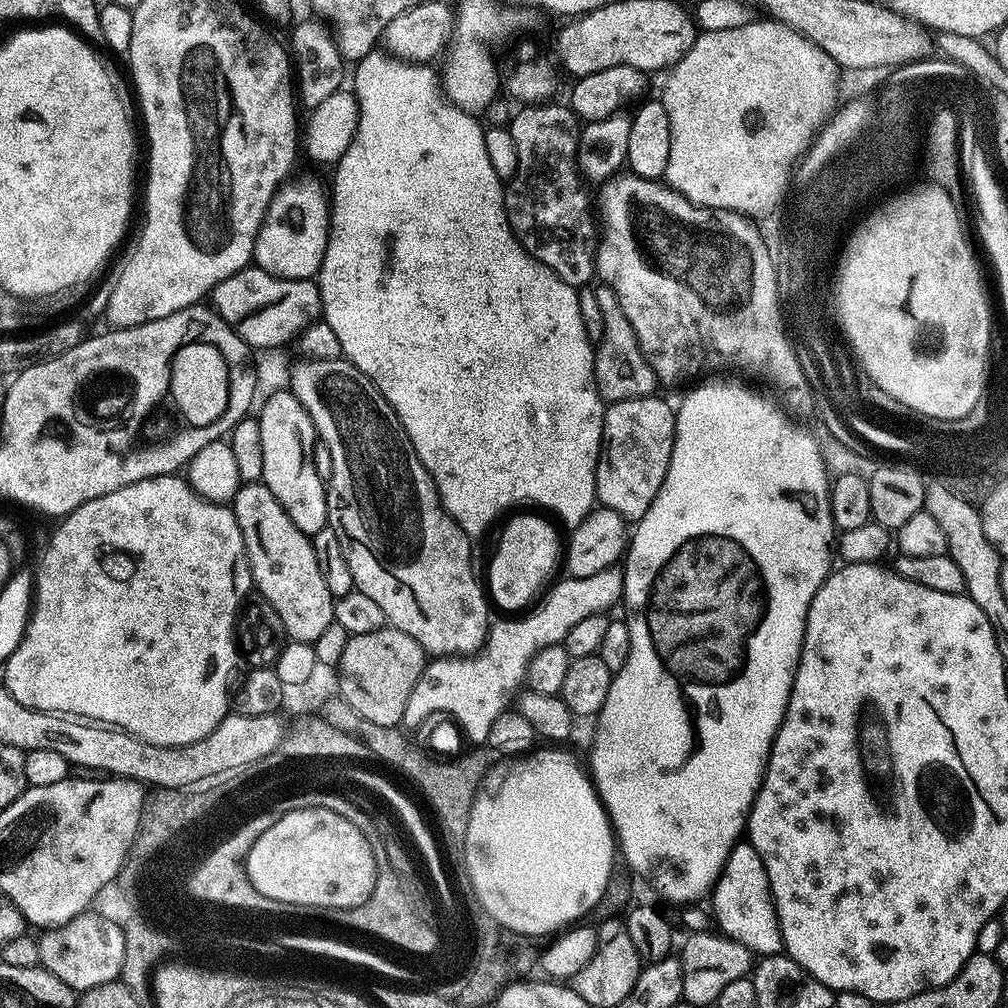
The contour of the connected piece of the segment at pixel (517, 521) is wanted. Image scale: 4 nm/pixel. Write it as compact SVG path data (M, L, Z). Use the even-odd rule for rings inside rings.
M516 516L501 530L496 553L488 564L488 584L486 580L487 595L495 607L497 604L504 611L501 613L516 614L527 609L557 575L556 563L562 560L562 536L560 540L557 525L548 520L540 516Z

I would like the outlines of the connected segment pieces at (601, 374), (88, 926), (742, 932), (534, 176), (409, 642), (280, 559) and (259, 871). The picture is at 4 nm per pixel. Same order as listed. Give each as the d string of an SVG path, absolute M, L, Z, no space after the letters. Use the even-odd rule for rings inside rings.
M603 286L596 288L596 297L598 307L602 309L602 322L604 323L604 333L599 344L594 348L596 358L594 379L597 392L608 402L653 395L658 388L656 375L640 350L640 343L636 340L634 328L630 326L630 320L620 308L618 298L609 288Z
M92 910L85 911L65 924L49 927L39 937L40 964L80 994L94 986L113 983L122 970L123 932L109 918Z
M750 842L737 843L736 847L733 848L722 874L716 880L715 888L710 893L711 900L712 912L716 915L717 926L715 925L715 927L723 935L738 941L751 949L754 954L759 954L761 957L777 955L783 949L784 939L780 933L780 923L776 917L776 901L772 898L766 866L762 862L758 850L754 850L754 846Z
M551 102L524 106L510 123L514 138L514 150L518 150L518 170L507 181L504 205L508 221L520 244L530 255L538 258L562 282L573 286L584 286L594 276L594 218L588 214L588 196L580 189L581 181L576 166L576 143L580 137L581 125L571 107Z
M385 626L370 634L349 636L338 665L339 695L360 715L359 719L377 726L394 727L403 721L406 702L424 672L426 653L410 634Z
M262 482L241 483L230 507L242 530L255 591L278 610L289 641L313 645L334 623L334 598L322 578L310 537L290 522L290 514Z
M324 808L295 809L266 830L247 856L247 876L258 894L278 902L310 907L352 908L366 903L375 888L377 869L364 832L341 814Z

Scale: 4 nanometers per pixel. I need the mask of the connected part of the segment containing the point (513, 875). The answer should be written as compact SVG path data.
M548 746L545 752L529 751L515 758L504 758L488 769L484 779L479 781L479 789L472 801L469 812L469 829L463 840L462 852L464 852L464 864L468 867L468 880L480 899L480 904L504 927L508 932L518 932L522 936L541 938L547 932L559 933L567 929L579 916L584 916L595 909L596 904L603 896L614 873L612 863L618 860L618 841L614 835L612 821L608 813L604 811L604 805L600 803L600 797L596 794L596 786L592 783L589 773L580 769L580 764L568 752L559 752L559 747Z

